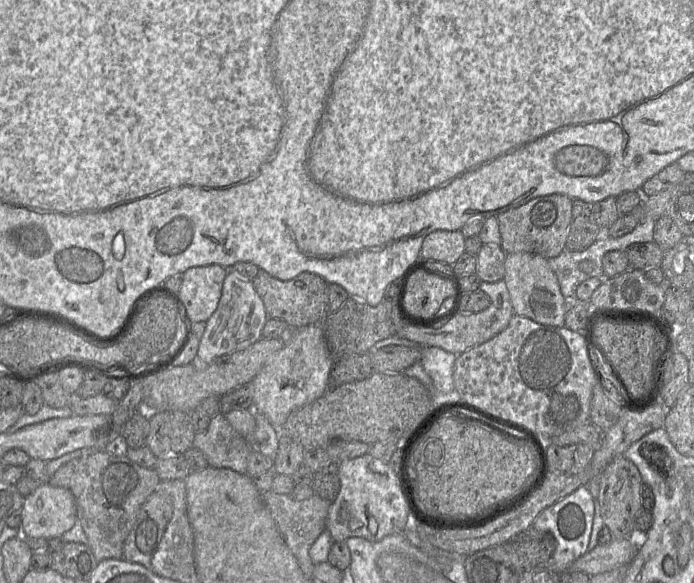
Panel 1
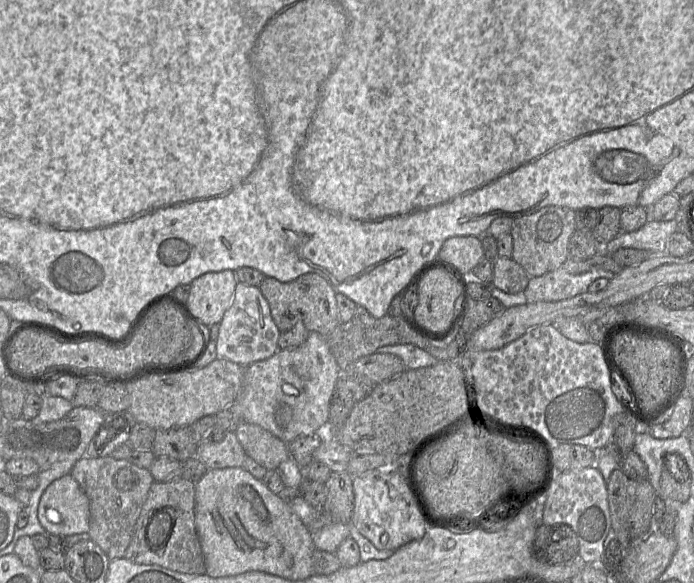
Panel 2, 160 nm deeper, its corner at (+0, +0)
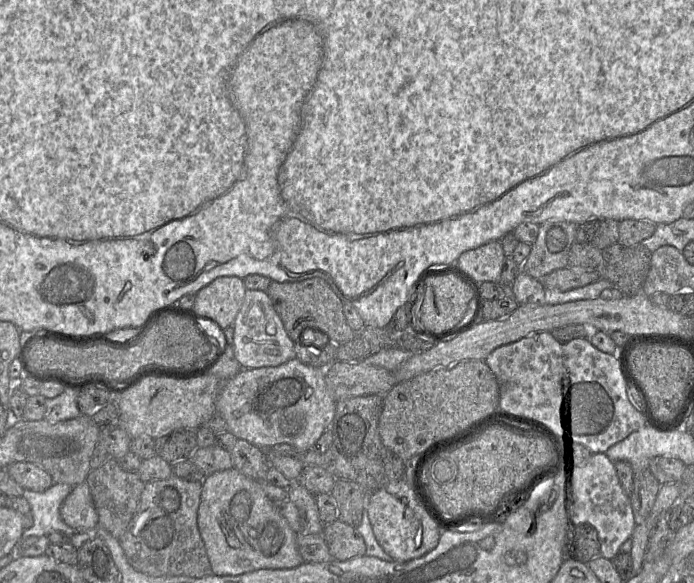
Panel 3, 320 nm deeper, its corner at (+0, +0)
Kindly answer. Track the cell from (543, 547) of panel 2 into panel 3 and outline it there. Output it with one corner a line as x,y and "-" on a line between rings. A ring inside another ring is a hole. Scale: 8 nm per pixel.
570,523
566,537
566,559
586,564
597,557
601,557
601,554
596,529
590,524

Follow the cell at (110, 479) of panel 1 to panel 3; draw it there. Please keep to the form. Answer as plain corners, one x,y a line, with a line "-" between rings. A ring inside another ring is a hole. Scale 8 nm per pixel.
109,458
100,467
92,469
85,482
90,489
98,514
98,527
107,530
119,540
138,508
145,482
140,479
136,472
122,469
114,458

